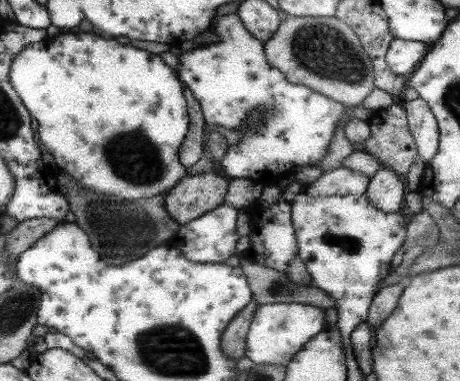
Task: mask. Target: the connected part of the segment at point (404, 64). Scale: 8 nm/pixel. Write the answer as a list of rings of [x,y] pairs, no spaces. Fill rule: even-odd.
[[[395,37],[386,58],[389,69],[396,75],[407,77],[407,73],[414,73],[415,67],[424,62],[425,49],[425,43]]]

